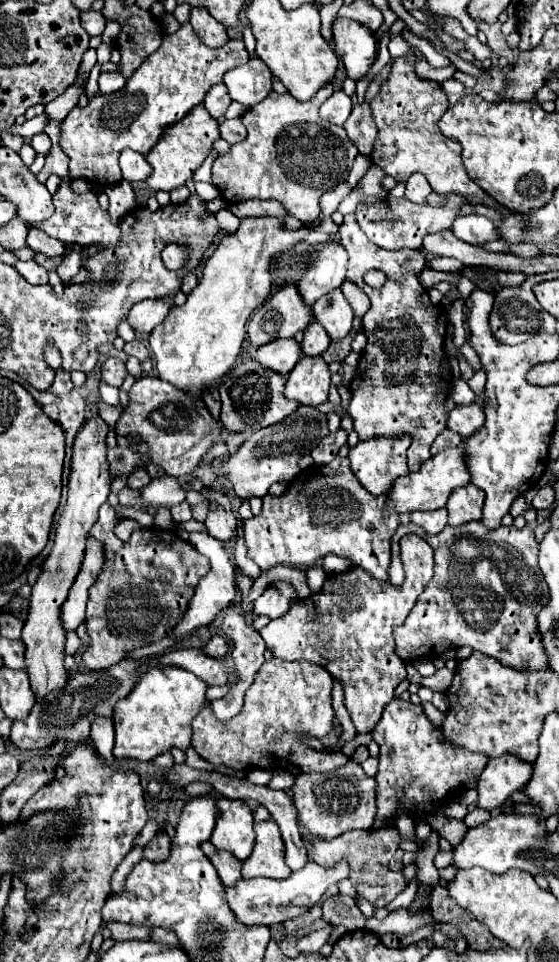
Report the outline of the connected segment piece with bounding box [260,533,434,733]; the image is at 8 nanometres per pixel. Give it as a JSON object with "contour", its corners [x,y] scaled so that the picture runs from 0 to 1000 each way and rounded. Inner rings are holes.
{"contour":[[[730,554],[716,560],[719,585],[726,602],[719,610],[680,606],[644,589],[615,596],[594,596],[572,616],[547,623],[526,623],[519,635],[483,646],[469,656],[469,664],[490,683],[526,687],[544,683],[565,691],[576,691],[615,718],[615,733],[637,756],[637,762],[662,762],[676,752],[683,737],[705,727],[705,716],[726,704],[719,685],[705,679],[705,652],[719,650],[744,621],[762,612],[773,602],[773,569]]]}

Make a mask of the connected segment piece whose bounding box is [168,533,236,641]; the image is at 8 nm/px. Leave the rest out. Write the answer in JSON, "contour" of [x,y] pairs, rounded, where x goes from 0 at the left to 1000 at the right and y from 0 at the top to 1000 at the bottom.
{"contour":[[[340,554],[340,560],[336,560],[336,562],[340,562],[361,577],[372,579],[379,591],[376,591],[376,596],[372,596],[369,600],[358,602],[354,610],[347,612],[347,621],[343,621],[340,627],[336,627],[333,639],[322,643],[322,648],[315,648],[311,656],[301,660],[301,662],[308,662],[308,664],[315,664],[315,666],[326,666],[326,664],[340,662],[343,656],[376,650],[376,648],[386,643],[386,639],[390,639],[397,633],[404,633],[404,631],[419,625],[419,621],[422,621],[419,589],[415,589],[411,581],[408,581],[404,571],[401,571],[401,562],[390,562],[390,560],[383,560],[383,558],[369,556],[369,554]]]}

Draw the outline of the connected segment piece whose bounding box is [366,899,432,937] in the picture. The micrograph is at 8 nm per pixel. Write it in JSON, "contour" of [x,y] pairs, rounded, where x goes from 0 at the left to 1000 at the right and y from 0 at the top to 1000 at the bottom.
{"contour":[[[766,935],[755,939],[751,943],[751,949],[748,951],[733,951],[730,945],[708,945],[701,947],[691,955],[676,957],[676,955],[658,955],[655,957],[655,966],[673,970],[676,974],[683,972],[694,972],[694,970],[708,970],[708,972],[730,972],[737,968],[744,968],[748,964],[755,962],[769,962],[773,959],[773,953],[766,949]]]}

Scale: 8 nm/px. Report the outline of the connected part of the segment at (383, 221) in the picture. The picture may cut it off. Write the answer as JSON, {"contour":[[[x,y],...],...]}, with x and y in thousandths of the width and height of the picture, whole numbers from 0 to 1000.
{"contour":[[[683,201],[673,205],[648,205],[637,215],[637,226],[648,240],[683,259],[751,259],[758,244],[784,242],[791,238],[805,238],[816,223],[823,221],[834,205],[823,203],[791,203],[798,207],[791,213],[744,213],[730,207],[705,207],[698,201]]]}

